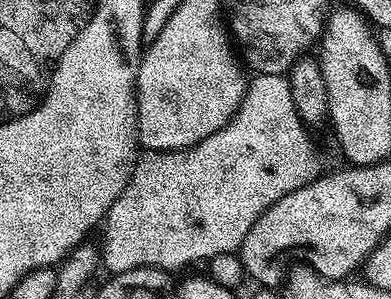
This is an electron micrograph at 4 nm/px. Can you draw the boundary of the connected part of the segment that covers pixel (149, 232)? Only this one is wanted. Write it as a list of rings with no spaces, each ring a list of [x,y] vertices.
[[[257,75],[261,83],[256,83],[253,78],[248,80],[247,85],[253,91],[246,87],[245,96],[239,105],[239,109],[235,113],[235,117],[231,117],[231,121],[223,129],[219,129],[219,133],[215,133],[211,137],[207,137],[203,141],[199,141],[193,147],[186,147],[183,151],[170,151],[162,153],[160,151],[151,151],[142,154],[137,160],[135,169],[131,173],[131,181],[127,181],[127,185],[123,189],[123,193],[119,193],[117,200],[111,205],[111,209],[105,214],[103,220],[103,228],[105,227],[105,243],[102,244],[103,267],[106,272],[118,275],[119,273],[127,273],[131,269],[139,269],[140,267],[160,267],[163,271],[170,273],[176,272],[176,267],[185,267],[188,263],[197,263],[207,261],[211,257],[219,257],[219,253],[237,253],[241,250],[241,242],[243,237],[247,237],[251,225],[255,225],[255,221],[259,221],[259,217],[271,205],[275,205],[275,201],[279,201],[279,197],[287,197],[287,193],[295,193],[295,189],[299,189],[310,179],[314,178],[313,171],[313,154],[311,147],[301,147],[301,135],[306,131],[302,127],[300,131],[297,129],[303,125],[300,117],[293,119],[297,114],[295,105],[291,101],[291,89],[289,88],[289,80],[285,75]]]

